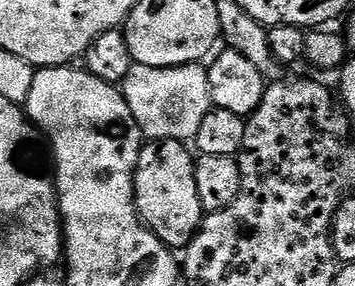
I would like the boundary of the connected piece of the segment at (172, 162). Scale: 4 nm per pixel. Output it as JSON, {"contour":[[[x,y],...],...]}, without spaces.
{"contour":[[[151,141],[143,144],[134,169],[134,206],[138,215],[146,228],[174,251],[193,239],[204,216],[200,197],[196,195],[195,160],[195,154],[183,142]]]}

